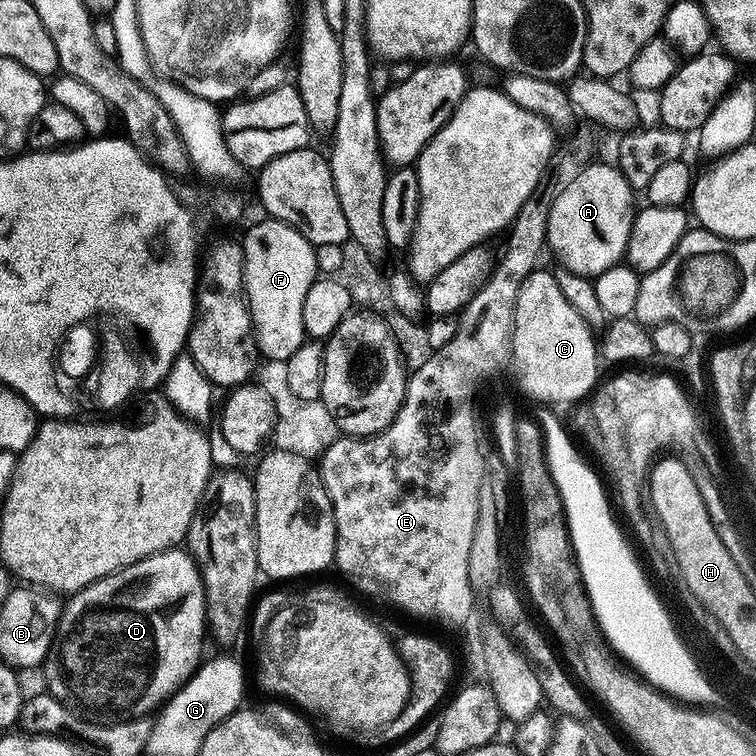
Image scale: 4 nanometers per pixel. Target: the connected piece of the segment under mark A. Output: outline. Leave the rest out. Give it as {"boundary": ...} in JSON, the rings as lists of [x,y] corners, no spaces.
{"boundary":[[[593,162],[584,168],[574,182],[560,189],[550,210],[546,244],[556,251],[560,259],[557,261],[589,278],[597,278],[608,268],[619,265],[625,259],[632,229],[632,196],[633,189],[628,187],[619,167]]]}

